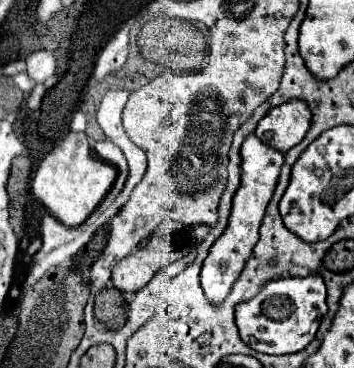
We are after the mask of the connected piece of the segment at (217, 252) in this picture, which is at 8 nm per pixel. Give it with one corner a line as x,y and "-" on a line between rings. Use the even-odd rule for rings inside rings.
249,135
241,145
241,185
233,195
229,223
223,235
213,243
201,267
201,287
211,305
221,305
227,299
233,283
237,281
247,259
251,257
251,251
259,239
259,225
265,215
265,207
273,197
281,165
283,165
283,153
265,143
259,143
255,135

